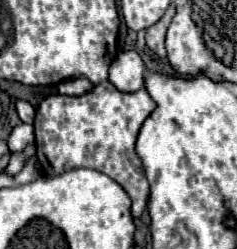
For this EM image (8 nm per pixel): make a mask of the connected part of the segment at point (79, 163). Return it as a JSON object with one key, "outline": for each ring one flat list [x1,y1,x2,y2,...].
{"outline":[[109,80,83,96,47,96,39,104,35,118,35,136,41,156,51,174,63,174,73,168,93,168,111,176,131,196,133,216,141,218,149,198,149,182,141,160,135,154,135,138,153,110,155,102,145,88,137,92,121,92]]}

